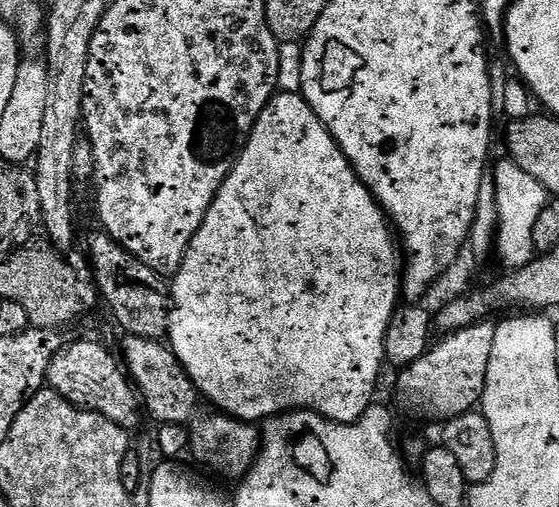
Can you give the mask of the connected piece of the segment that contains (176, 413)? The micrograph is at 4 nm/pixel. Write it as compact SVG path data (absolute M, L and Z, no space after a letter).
M124 335L122 339L123 356L121 352L121 360L136 393L141 397L141 404L146 415L148 412L156 420L156 425L159 426L164 424L185 426L189 433L190 455L195 455L205 467L212 468L217 475L228 476L232 482L246 476L259 454L261 447L260 429L254 423L238 420L236 416L229 416L225 412L218 410L203 412L204 405L201 403L201 397L195 384L187 377L187 372L181 366L181 362L163 340L150 340L149 338L129 335Z

